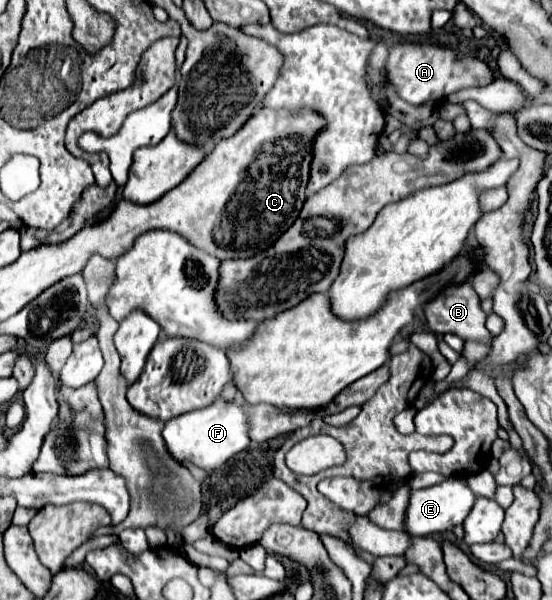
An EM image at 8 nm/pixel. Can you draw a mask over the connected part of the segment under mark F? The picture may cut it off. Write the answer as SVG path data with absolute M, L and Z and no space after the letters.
M218 397L212 405L204 409L196 409L166 421L162 435L168 445L168 451L180 463L190 461L206 471L218 469L224 461L228 461L232 455L250 445L250 425L244 407L246 403L242 401L224 401L222 397Z

